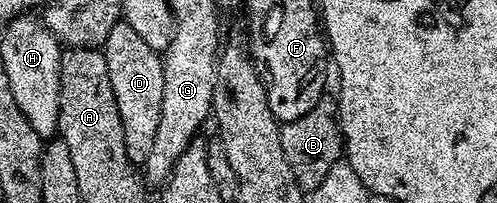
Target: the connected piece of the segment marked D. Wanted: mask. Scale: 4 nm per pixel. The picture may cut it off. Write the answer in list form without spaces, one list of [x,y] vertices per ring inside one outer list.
[[[124,22],[111,26],[103,45],[107,74],[111,74],[111,90],[115,90],[115,102],[119,106],[119,118],[123,122],[123,142],[127,158],[134,165],[144,165],[151,145],[155,143],[155,130],[159,130],[159,110],[163,110],[163,60],[139,33]]]

